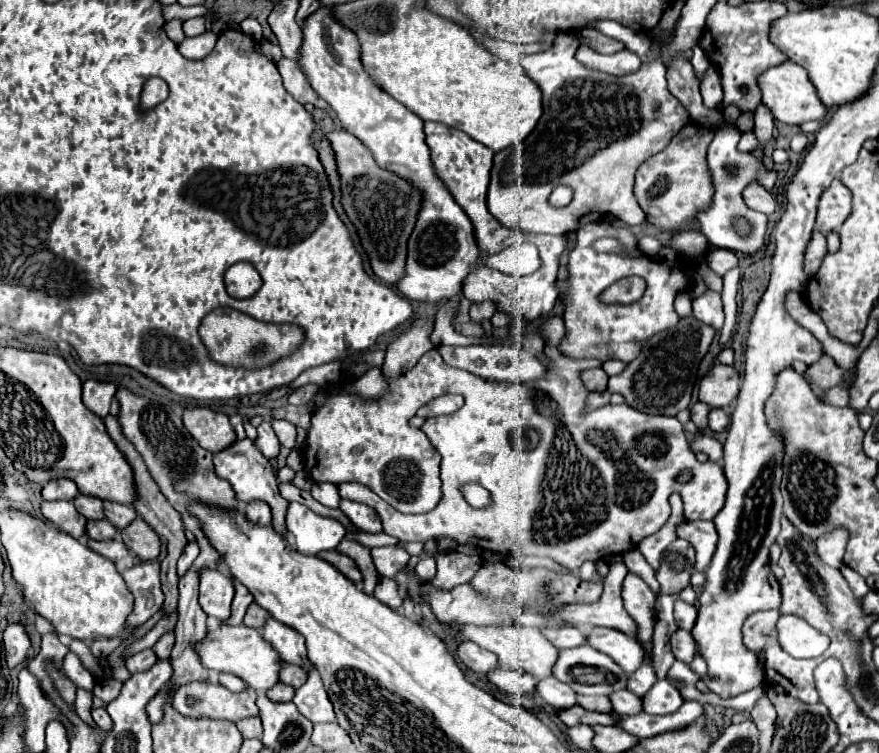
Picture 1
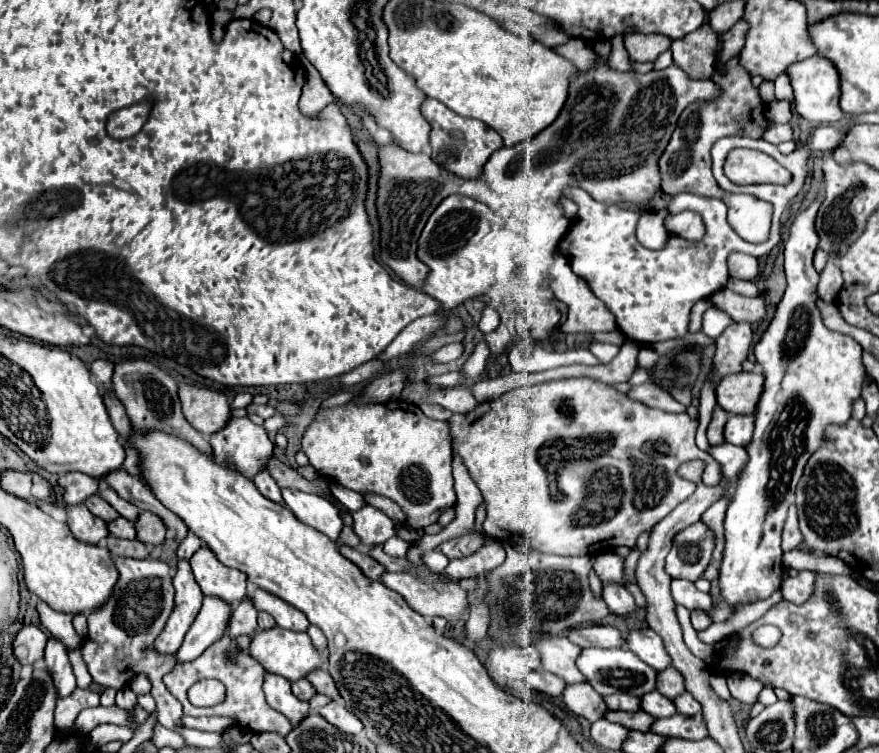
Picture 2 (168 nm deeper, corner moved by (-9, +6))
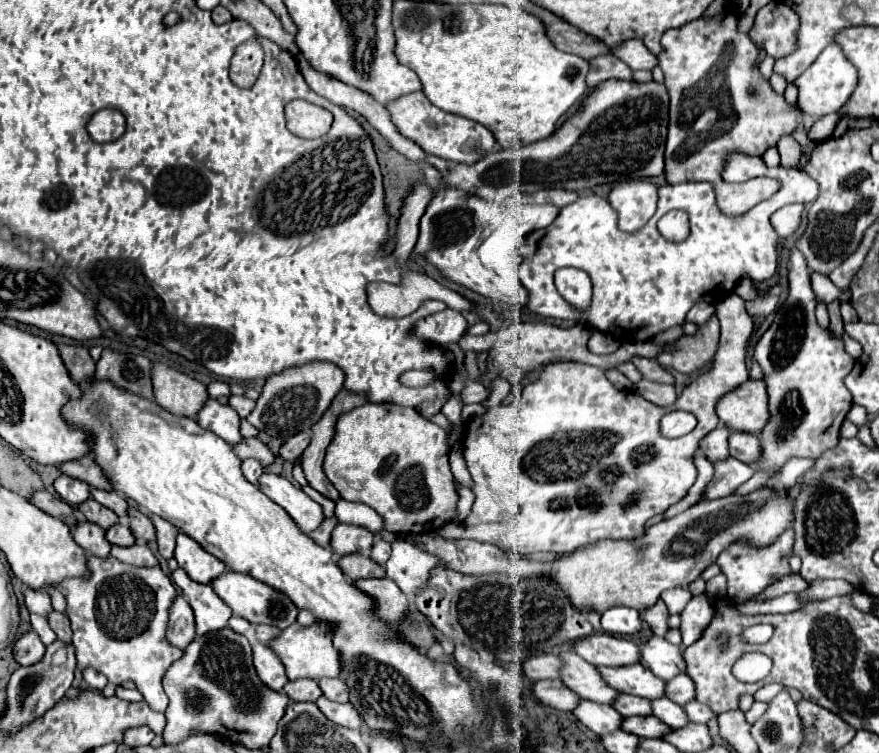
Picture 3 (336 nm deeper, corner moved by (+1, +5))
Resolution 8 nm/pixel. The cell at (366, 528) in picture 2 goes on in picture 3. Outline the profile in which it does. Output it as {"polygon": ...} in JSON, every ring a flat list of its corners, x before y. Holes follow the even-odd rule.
{"polygon":[[338,524,332,532,332,548,336,554,346,556,346,554,364,554,368,556,370,548,374,542,374,534,362,526,354,524]]}

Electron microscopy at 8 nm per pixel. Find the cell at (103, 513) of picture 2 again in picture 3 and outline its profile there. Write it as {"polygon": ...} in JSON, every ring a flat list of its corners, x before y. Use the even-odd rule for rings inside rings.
{"polygon":[[88,498,86,502,82,502,82,504,78,506,78,510,84,514,84,518,86,518,88,522,94,522,94,524,102,526,104,530,110,528,110,526,114,526,114,524,118,522,118,516,116,516,112,510,108,510,106,506,98,504,98,502,92,500,92,498]]}

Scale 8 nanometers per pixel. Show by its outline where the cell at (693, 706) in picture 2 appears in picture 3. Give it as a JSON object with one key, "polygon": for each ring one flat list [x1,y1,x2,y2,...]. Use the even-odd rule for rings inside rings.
{"polygon":[[696,700,688,702,688,706,684,706,684,712,688,714,690,722,700,722,700,724,706,724,710,720,710,716,712,716,712,710,708,706,696,702]]}

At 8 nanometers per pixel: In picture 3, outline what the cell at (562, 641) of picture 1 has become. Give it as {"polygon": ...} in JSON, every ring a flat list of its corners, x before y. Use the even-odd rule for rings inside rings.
{"polygon":[[592,632,588,638,572,644,574,652,590,664,604,666,624,666,640,662,640,648,622,636,612,636,608,632]]}

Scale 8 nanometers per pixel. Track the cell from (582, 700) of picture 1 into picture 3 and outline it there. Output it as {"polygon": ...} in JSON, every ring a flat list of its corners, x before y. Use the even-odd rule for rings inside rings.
{"polygon":[[620,694,620,698,616,698,612,708,616,712,620,712,622,716,648,716,648,714,652,714,650,700,640,698,640,696,632,696,632,694]]}

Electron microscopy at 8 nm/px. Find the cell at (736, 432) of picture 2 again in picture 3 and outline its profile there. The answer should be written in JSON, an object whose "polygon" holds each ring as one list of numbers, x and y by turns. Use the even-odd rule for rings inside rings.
{"polygon":[[732,430,728,438,728,448,734,458,740,458,746,464,754,464,760,458,760,442,756,434,736,434]]}

